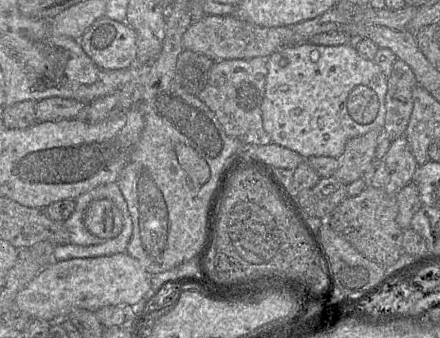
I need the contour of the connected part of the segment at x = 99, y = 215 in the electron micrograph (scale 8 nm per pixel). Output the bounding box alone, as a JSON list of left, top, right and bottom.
[84,199,123,240]

